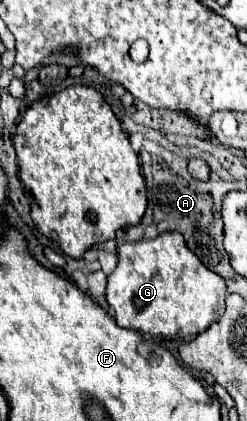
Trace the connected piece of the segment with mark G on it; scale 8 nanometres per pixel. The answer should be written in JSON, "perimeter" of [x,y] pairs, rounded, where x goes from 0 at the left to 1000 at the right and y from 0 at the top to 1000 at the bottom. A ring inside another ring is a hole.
{"perimeter":[[[664,551],[615,570],[583,565],[494,580],[478,589],[478,632],[437,656],[429,679],[429,713],[462,736],[478,774],[551,784],[567,793],[664,798],[664,803],[769,803],[842,784],[842,774],[858,765],[883,765],[907,746],[907,703],[915,703],[915,675],[899,656],[842,641],[802,618],[802,608],[777,603],[729,551]]]}

